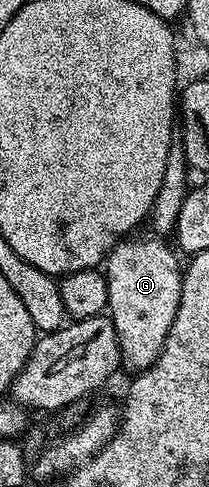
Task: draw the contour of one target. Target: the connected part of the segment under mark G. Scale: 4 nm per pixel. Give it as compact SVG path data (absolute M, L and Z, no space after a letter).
M133 236L119 241L108 254L102 269L108 284L106 313L118 335L121 362L129 365L132 371L148 369L158 359L174 323L174 315L178 315L182 295L182 261L179 261L177 250L164 242L167 240L151 236Z

